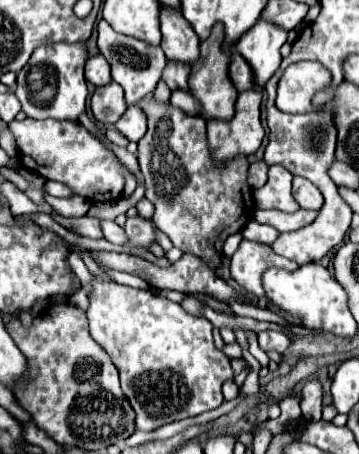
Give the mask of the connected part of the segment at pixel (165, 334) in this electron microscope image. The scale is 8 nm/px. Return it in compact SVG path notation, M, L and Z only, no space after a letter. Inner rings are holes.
M91 276L89 298L89 332L91 336L107 350L113 364L121 376L121 388L129 398L135 414L137 414L137 430L155 430L163 424L171 424L175 420L191 418L201 412L213 410L223 402L221 386L227 380L233 380L231 360L215 348L213 342L213 326L207 318L195 318L187 314L179 304L151 294L149 290L137 290L131 286L121 286L103 276Z

